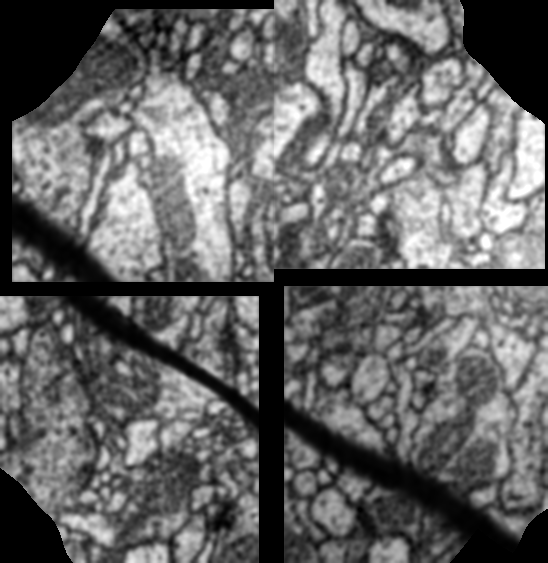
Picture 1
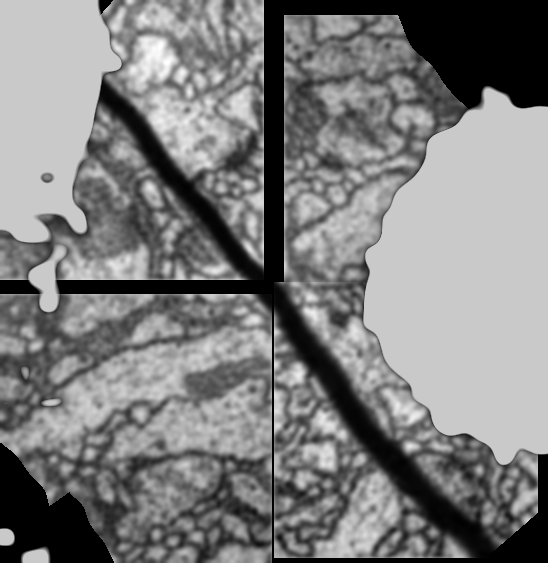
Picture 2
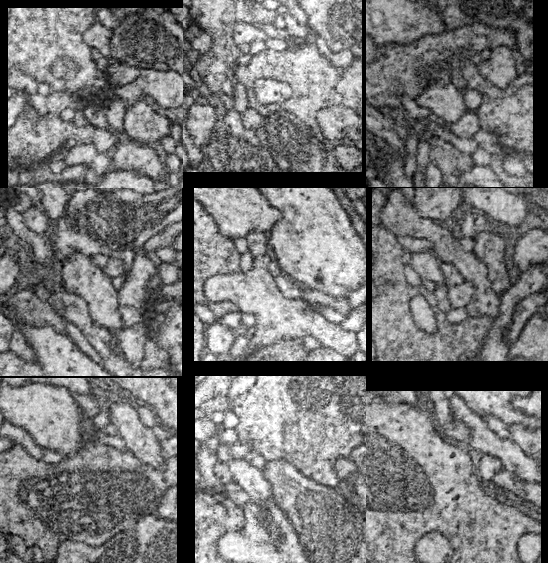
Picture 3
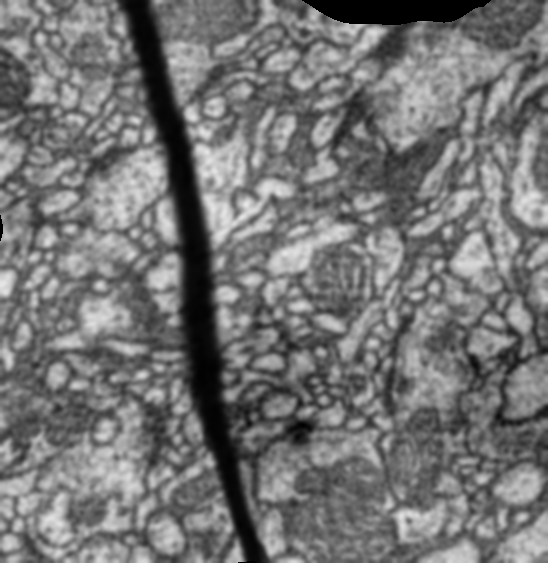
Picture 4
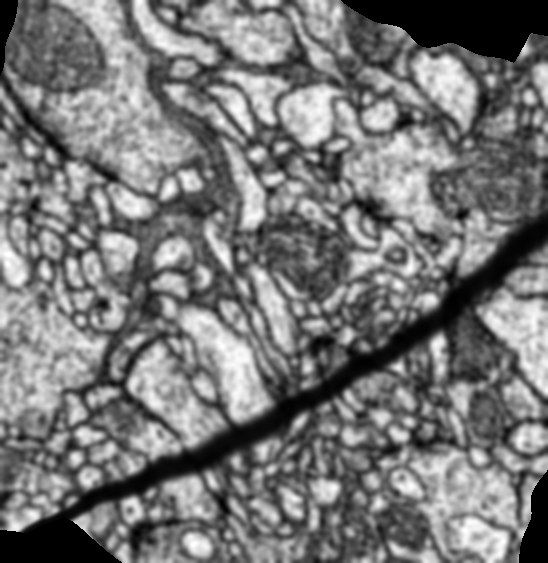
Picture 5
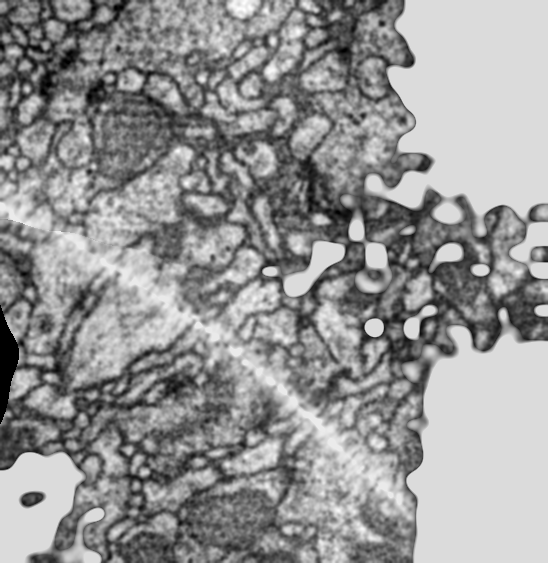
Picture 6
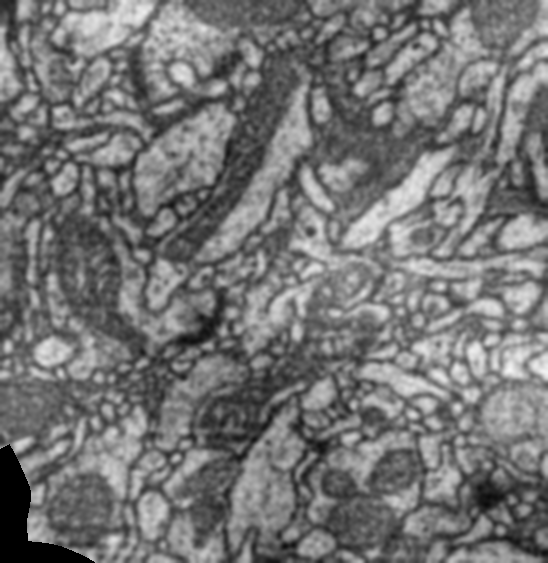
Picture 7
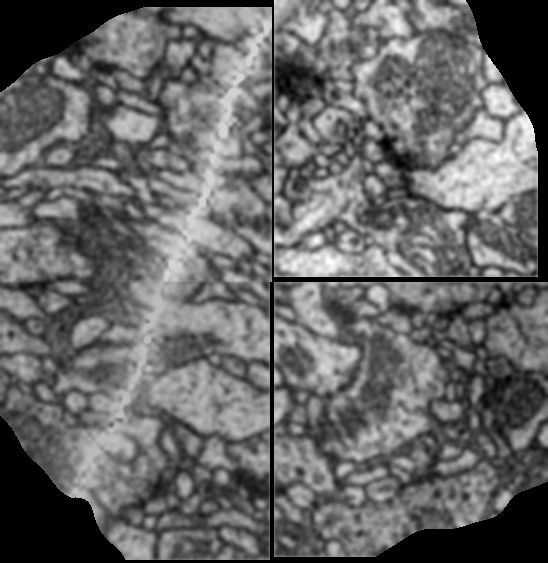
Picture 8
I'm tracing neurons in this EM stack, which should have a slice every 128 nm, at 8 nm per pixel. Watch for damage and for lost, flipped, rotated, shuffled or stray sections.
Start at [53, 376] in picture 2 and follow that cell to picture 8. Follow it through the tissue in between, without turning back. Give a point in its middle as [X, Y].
[85, 331]

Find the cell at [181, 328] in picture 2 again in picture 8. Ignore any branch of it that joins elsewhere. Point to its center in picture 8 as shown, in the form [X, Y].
[215, 284]

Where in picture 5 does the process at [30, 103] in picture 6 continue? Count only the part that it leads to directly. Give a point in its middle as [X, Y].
[75, 458]

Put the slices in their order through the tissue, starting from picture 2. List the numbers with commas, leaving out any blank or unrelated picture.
2, 1, 7, 8, 4, 5, 3, 6

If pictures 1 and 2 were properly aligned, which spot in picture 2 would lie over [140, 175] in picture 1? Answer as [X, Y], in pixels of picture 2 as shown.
[135, 430]

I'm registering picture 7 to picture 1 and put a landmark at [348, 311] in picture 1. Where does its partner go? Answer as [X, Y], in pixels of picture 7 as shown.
[339, 327]

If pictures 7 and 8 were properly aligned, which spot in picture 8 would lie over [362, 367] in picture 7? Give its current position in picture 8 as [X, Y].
[311, 155]

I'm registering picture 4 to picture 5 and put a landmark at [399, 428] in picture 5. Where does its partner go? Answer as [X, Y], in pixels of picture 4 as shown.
[166, 417]

